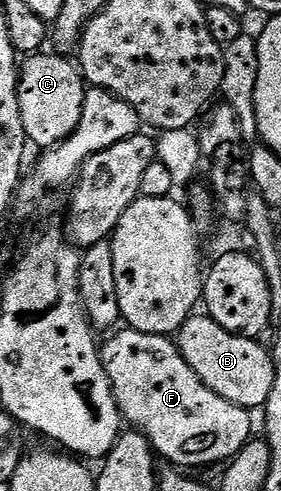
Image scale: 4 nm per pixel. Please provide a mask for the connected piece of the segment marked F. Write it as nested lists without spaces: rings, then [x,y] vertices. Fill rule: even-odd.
[[[122,329],[100,351],[120,415],[145,434],[154,451],[168,463],[175,464],[179,459],[205,466],[234,458],[252,439],[252,413],[209,389],[168,335]],[[179,442],[184,442],[182,450]]]

